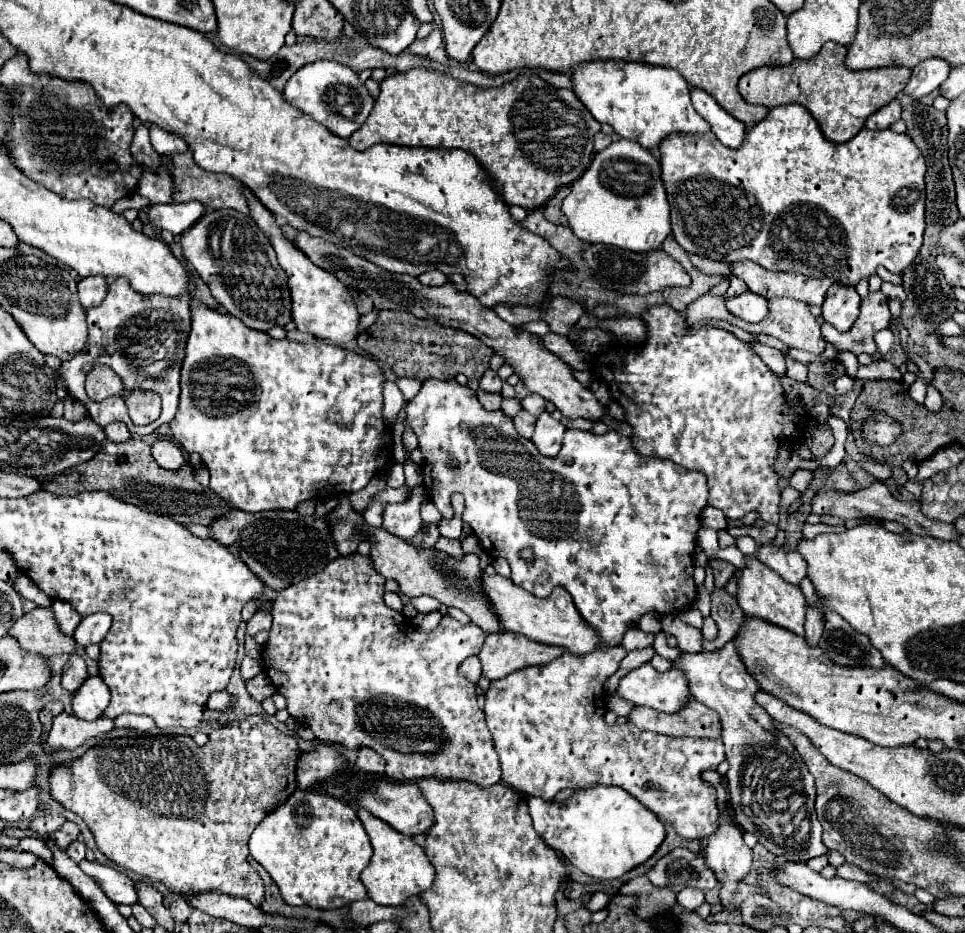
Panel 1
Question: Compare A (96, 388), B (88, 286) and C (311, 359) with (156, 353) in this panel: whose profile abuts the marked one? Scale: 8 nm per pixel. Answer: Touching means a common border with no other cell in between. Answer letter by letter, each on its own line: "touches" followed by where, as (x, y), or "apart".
A: touches (114, 373)
B: touches (101, 301)
C: touches (182, 361)

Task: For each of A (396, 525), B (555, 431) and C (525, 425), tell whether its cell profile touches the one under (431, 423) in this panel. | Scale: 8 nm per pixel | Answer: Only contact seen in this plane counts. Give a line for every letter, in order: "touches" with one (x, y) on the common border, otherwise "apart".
A: touches (425, 492)
B: touches (547, 455)
C: touches (518, 431)

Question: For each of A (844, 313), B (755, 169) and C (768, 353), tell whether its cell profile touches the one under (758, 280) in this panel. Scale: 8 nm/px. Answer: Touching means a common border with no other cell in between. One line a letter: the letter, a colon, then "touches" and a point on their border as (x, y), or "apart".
A: touches (825, 293)
B: touches (784, 271)
C: apart

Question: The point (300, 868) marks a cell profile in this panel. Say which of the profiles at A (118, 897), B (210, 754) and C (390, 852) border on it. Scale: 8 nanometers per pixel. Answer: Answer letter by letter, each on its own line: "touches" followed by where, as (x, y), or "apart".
A: apart
B: touches (264, 817)
C: touches (371, 848)

